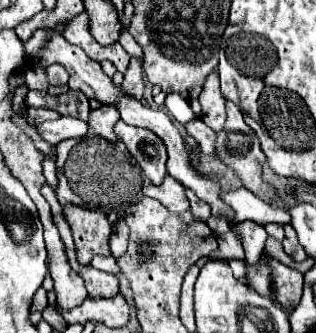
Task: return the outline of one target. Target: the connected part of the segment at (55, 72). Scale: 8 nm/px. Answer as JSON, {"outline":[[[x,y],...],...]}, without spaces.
{"outline":[[[59,64],[49,66],[47,76],[49,76],[49,84],[53,84],[53,86],[63,86],[63,84],[69,82],[69,72]]]}

